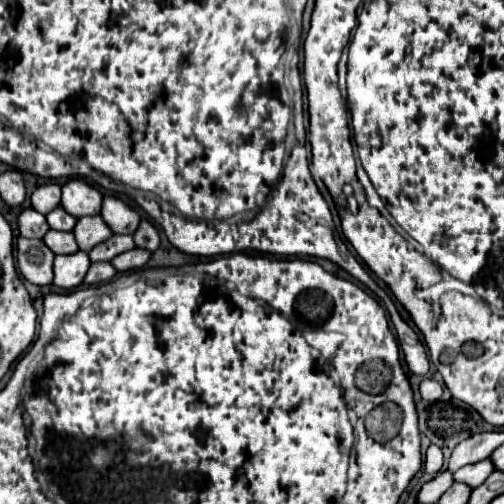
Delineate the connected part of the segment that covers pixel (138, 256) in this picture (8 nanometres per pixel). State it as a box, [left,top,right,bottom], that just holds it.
[112,247,152,273]

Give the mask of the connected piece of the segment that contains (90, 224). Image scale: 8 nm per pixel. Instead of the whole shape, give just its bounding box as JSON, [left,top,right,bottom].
[74,215,112,251]

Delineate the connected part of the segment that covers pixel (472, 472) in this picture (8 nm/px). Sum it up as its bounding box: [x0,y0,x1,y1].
[454,459,494,489]

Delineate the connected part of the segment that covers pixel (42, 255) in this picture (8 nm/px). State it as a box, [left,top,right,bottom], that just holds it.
[18,239,54,285]

